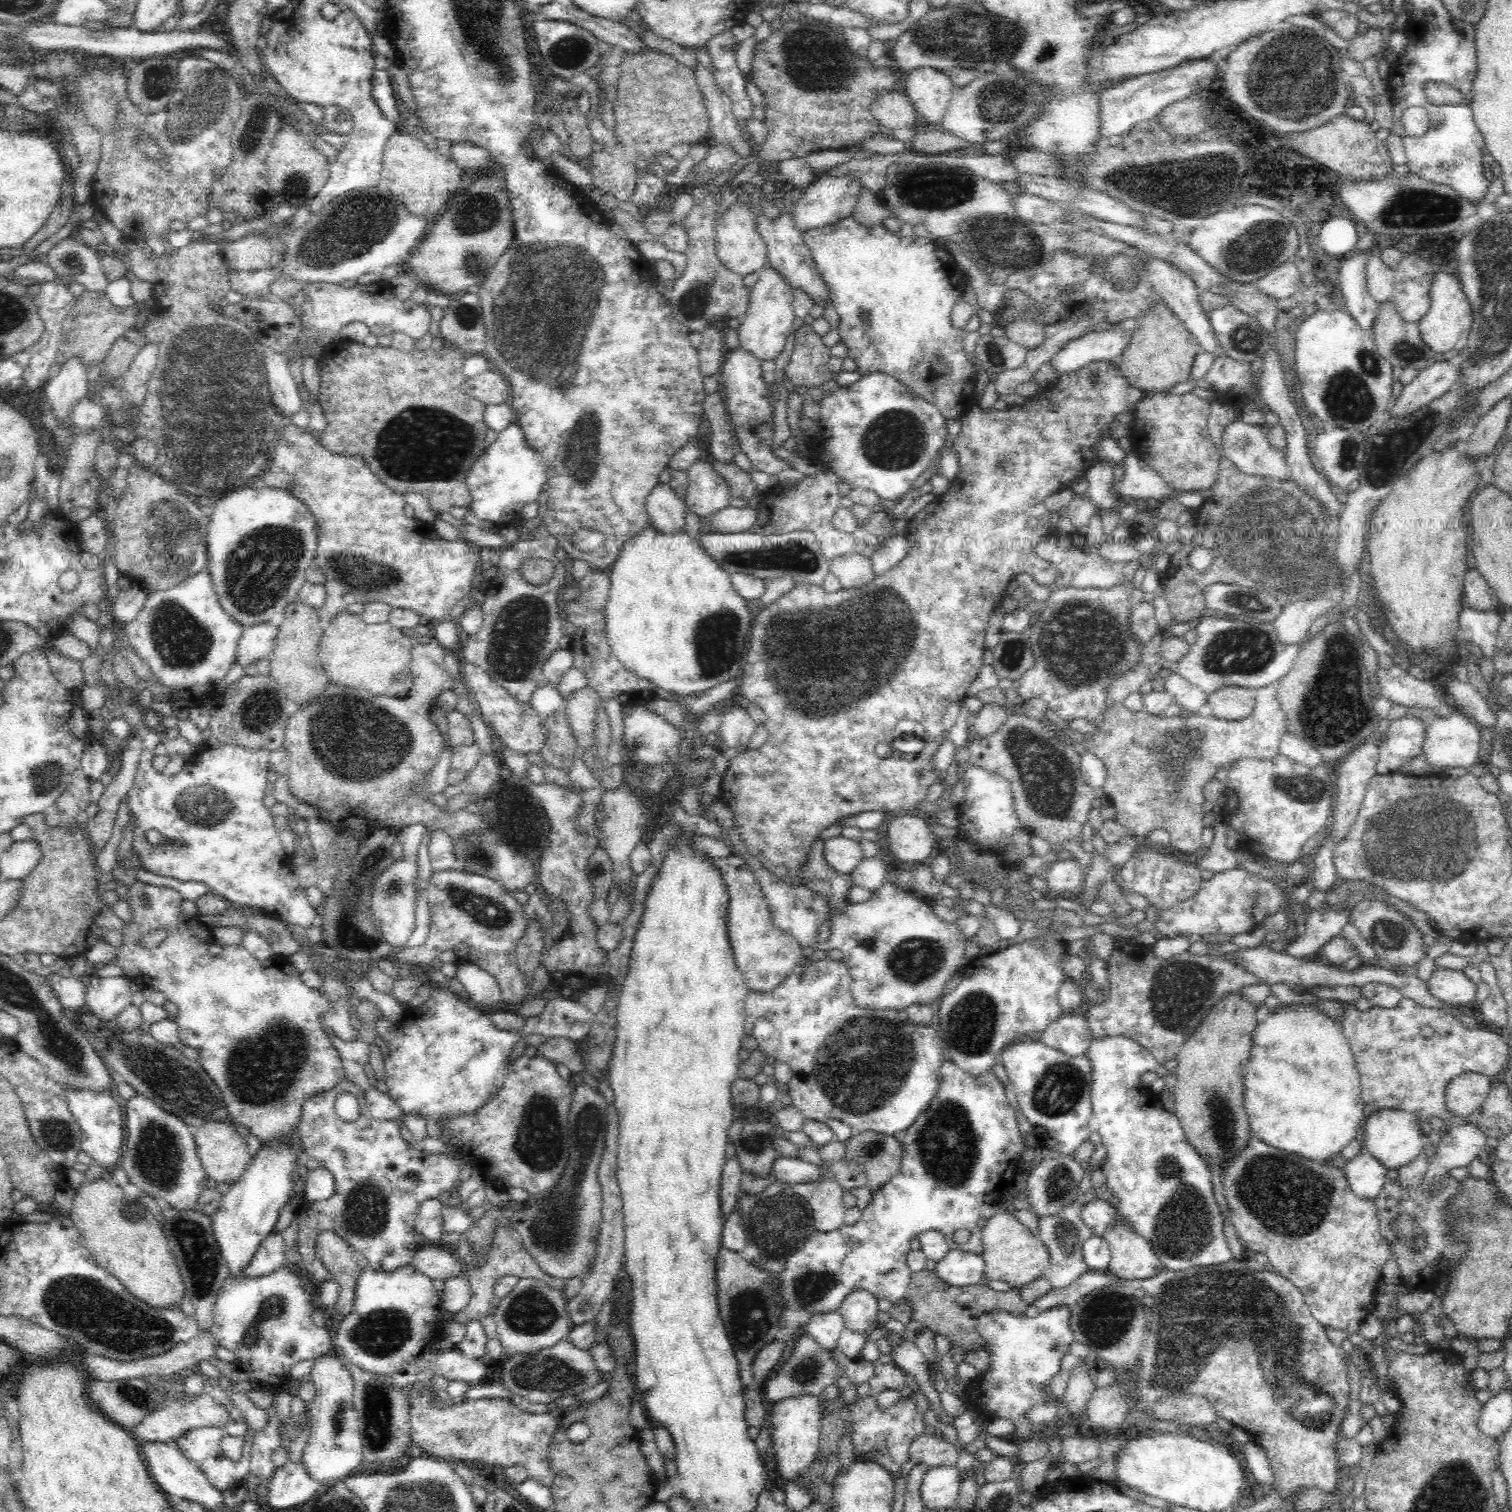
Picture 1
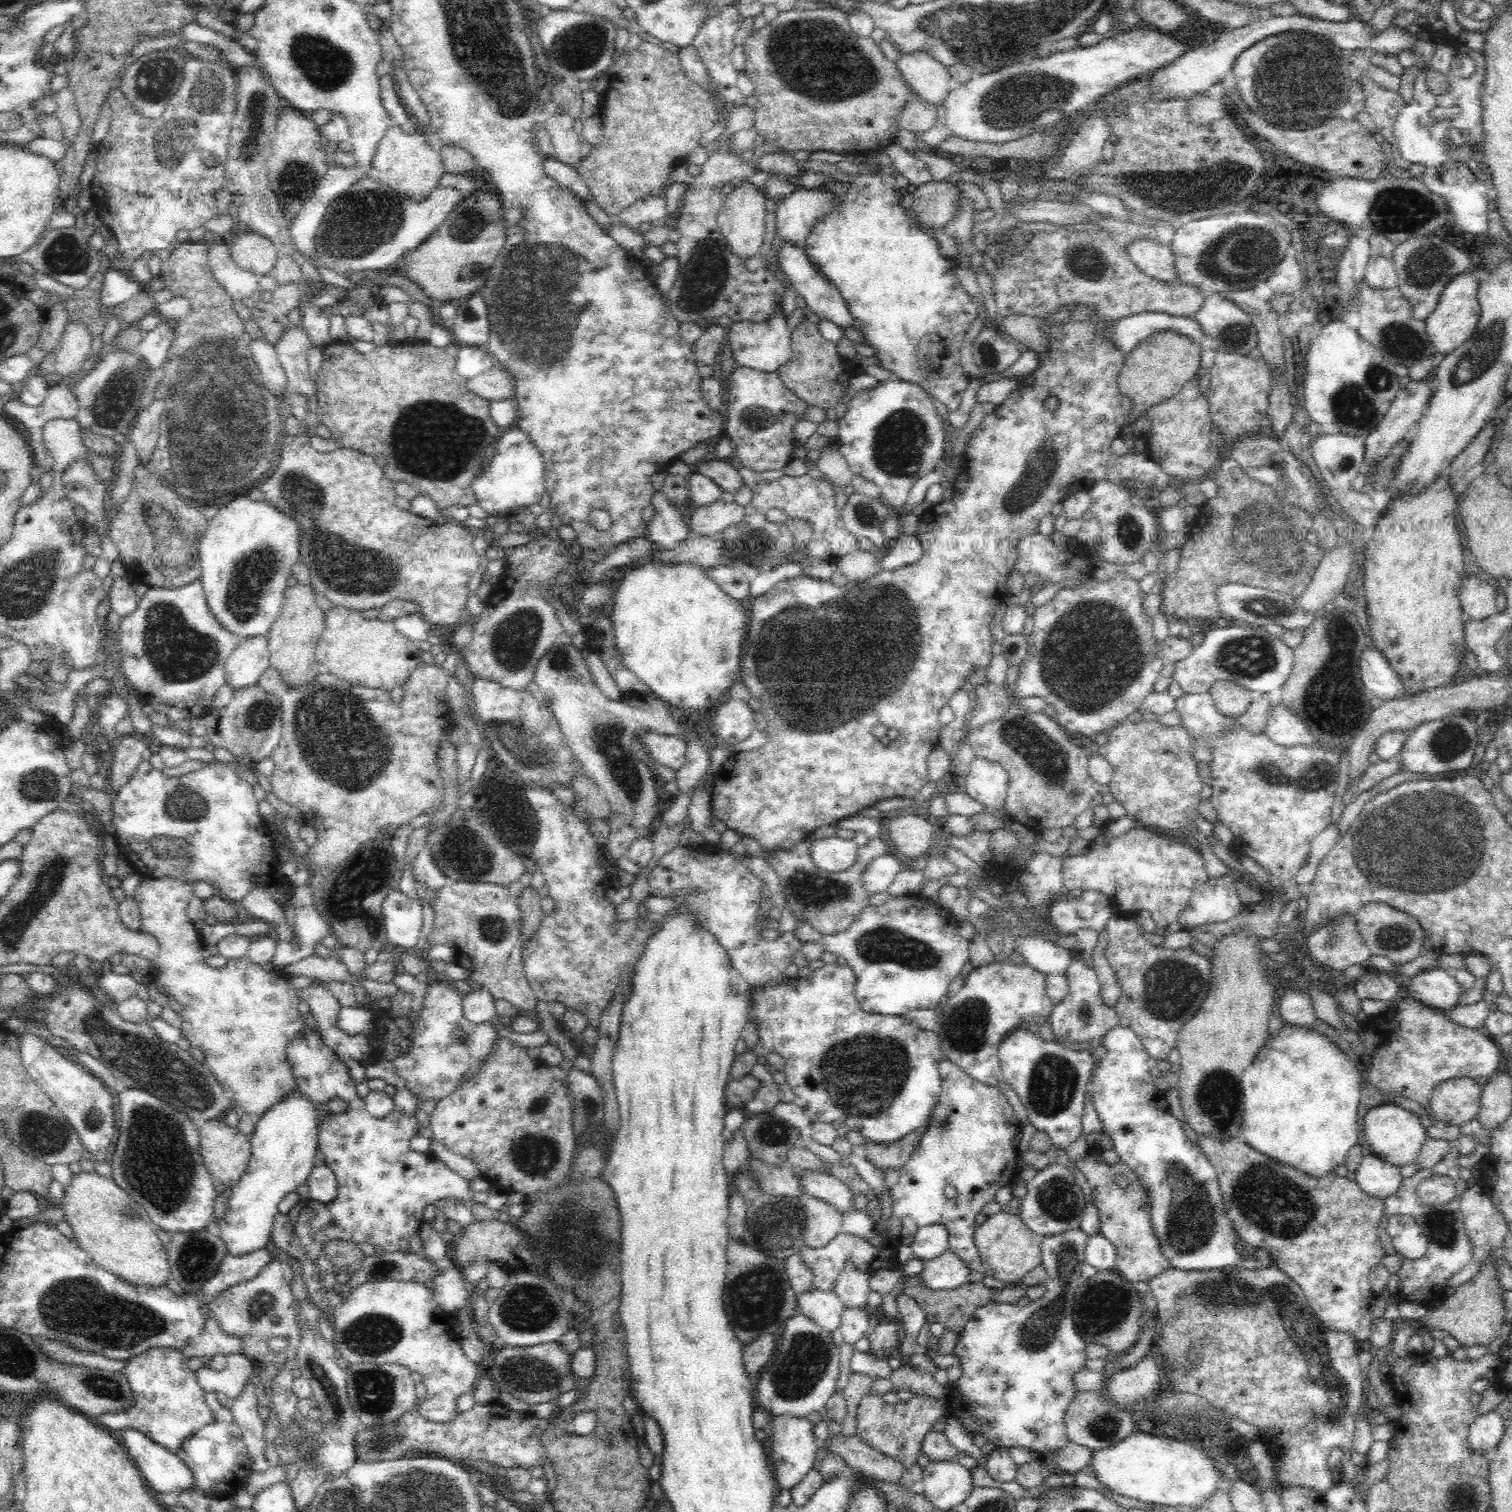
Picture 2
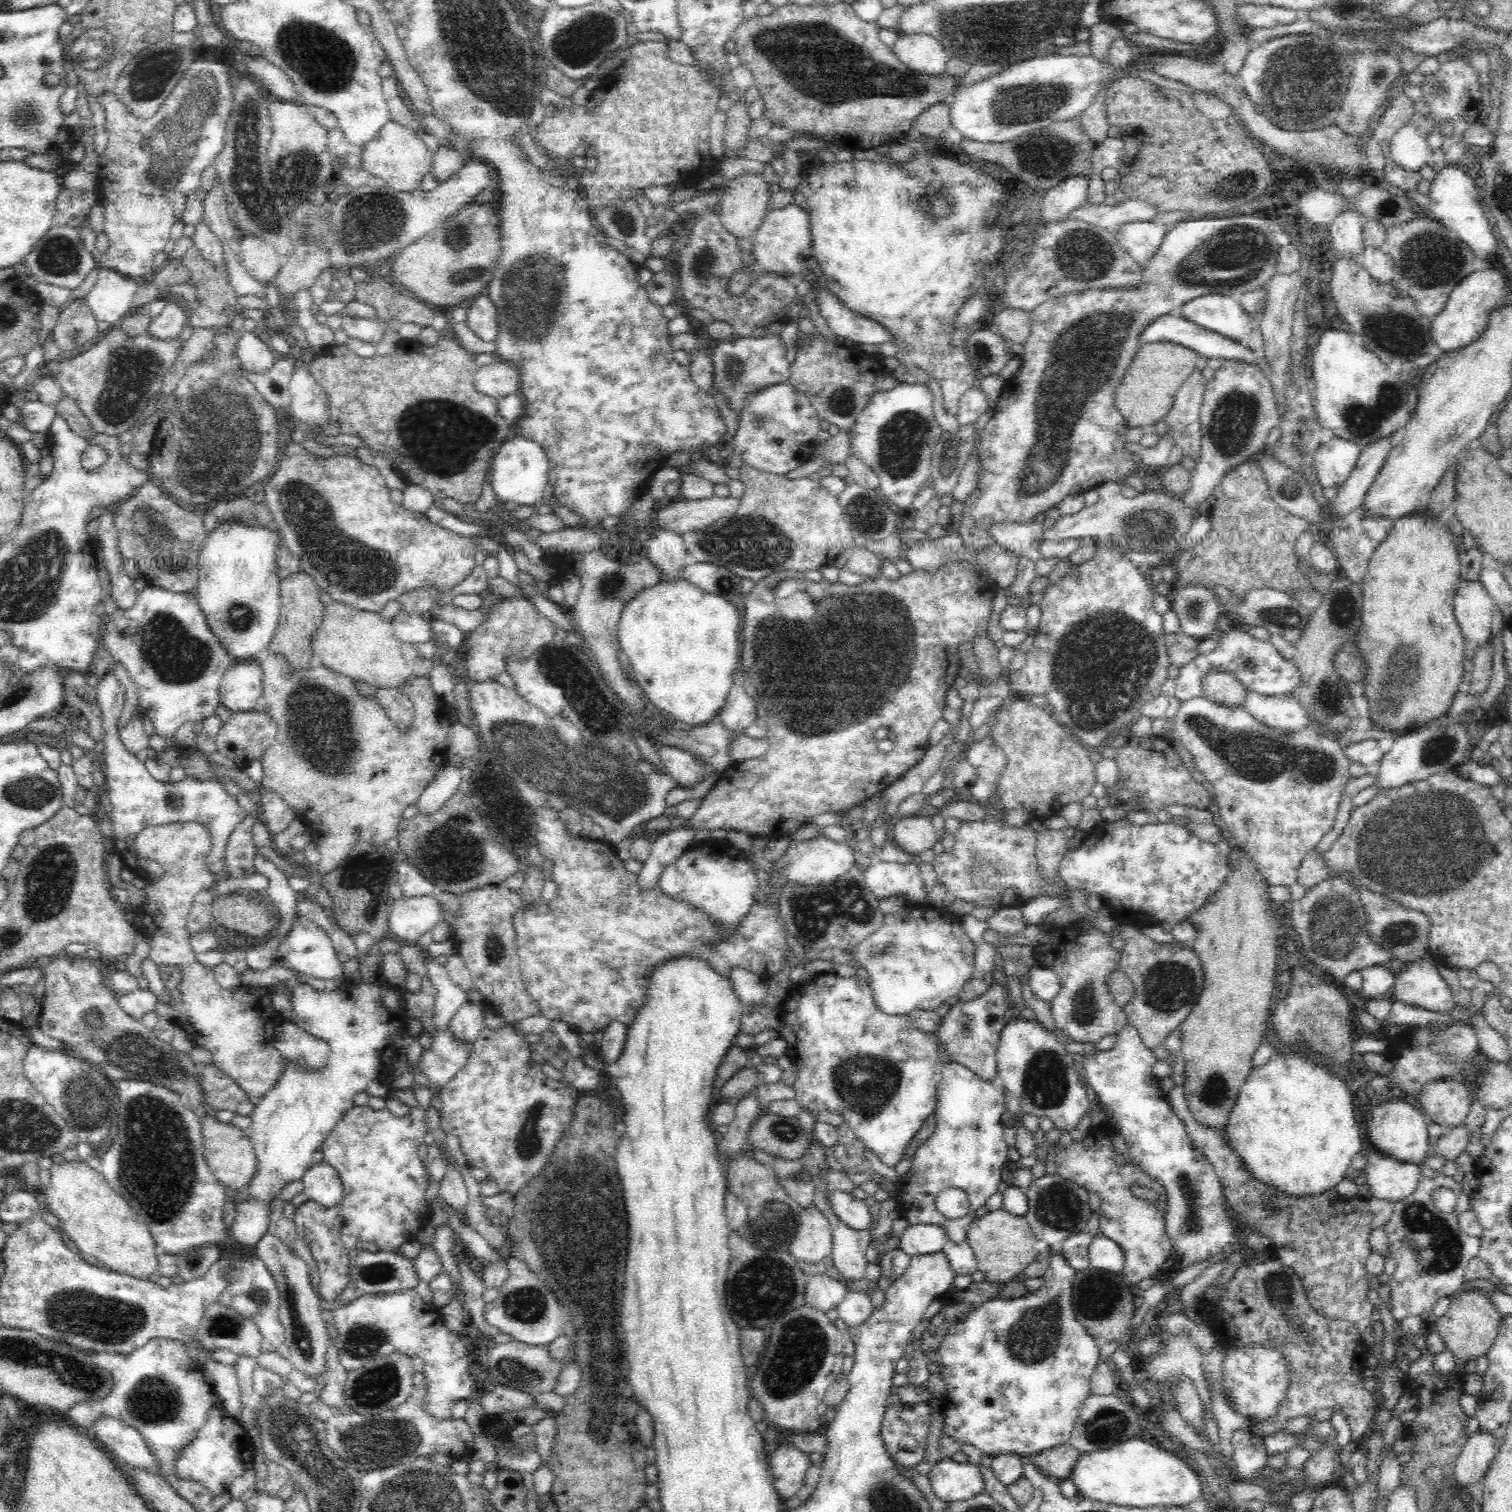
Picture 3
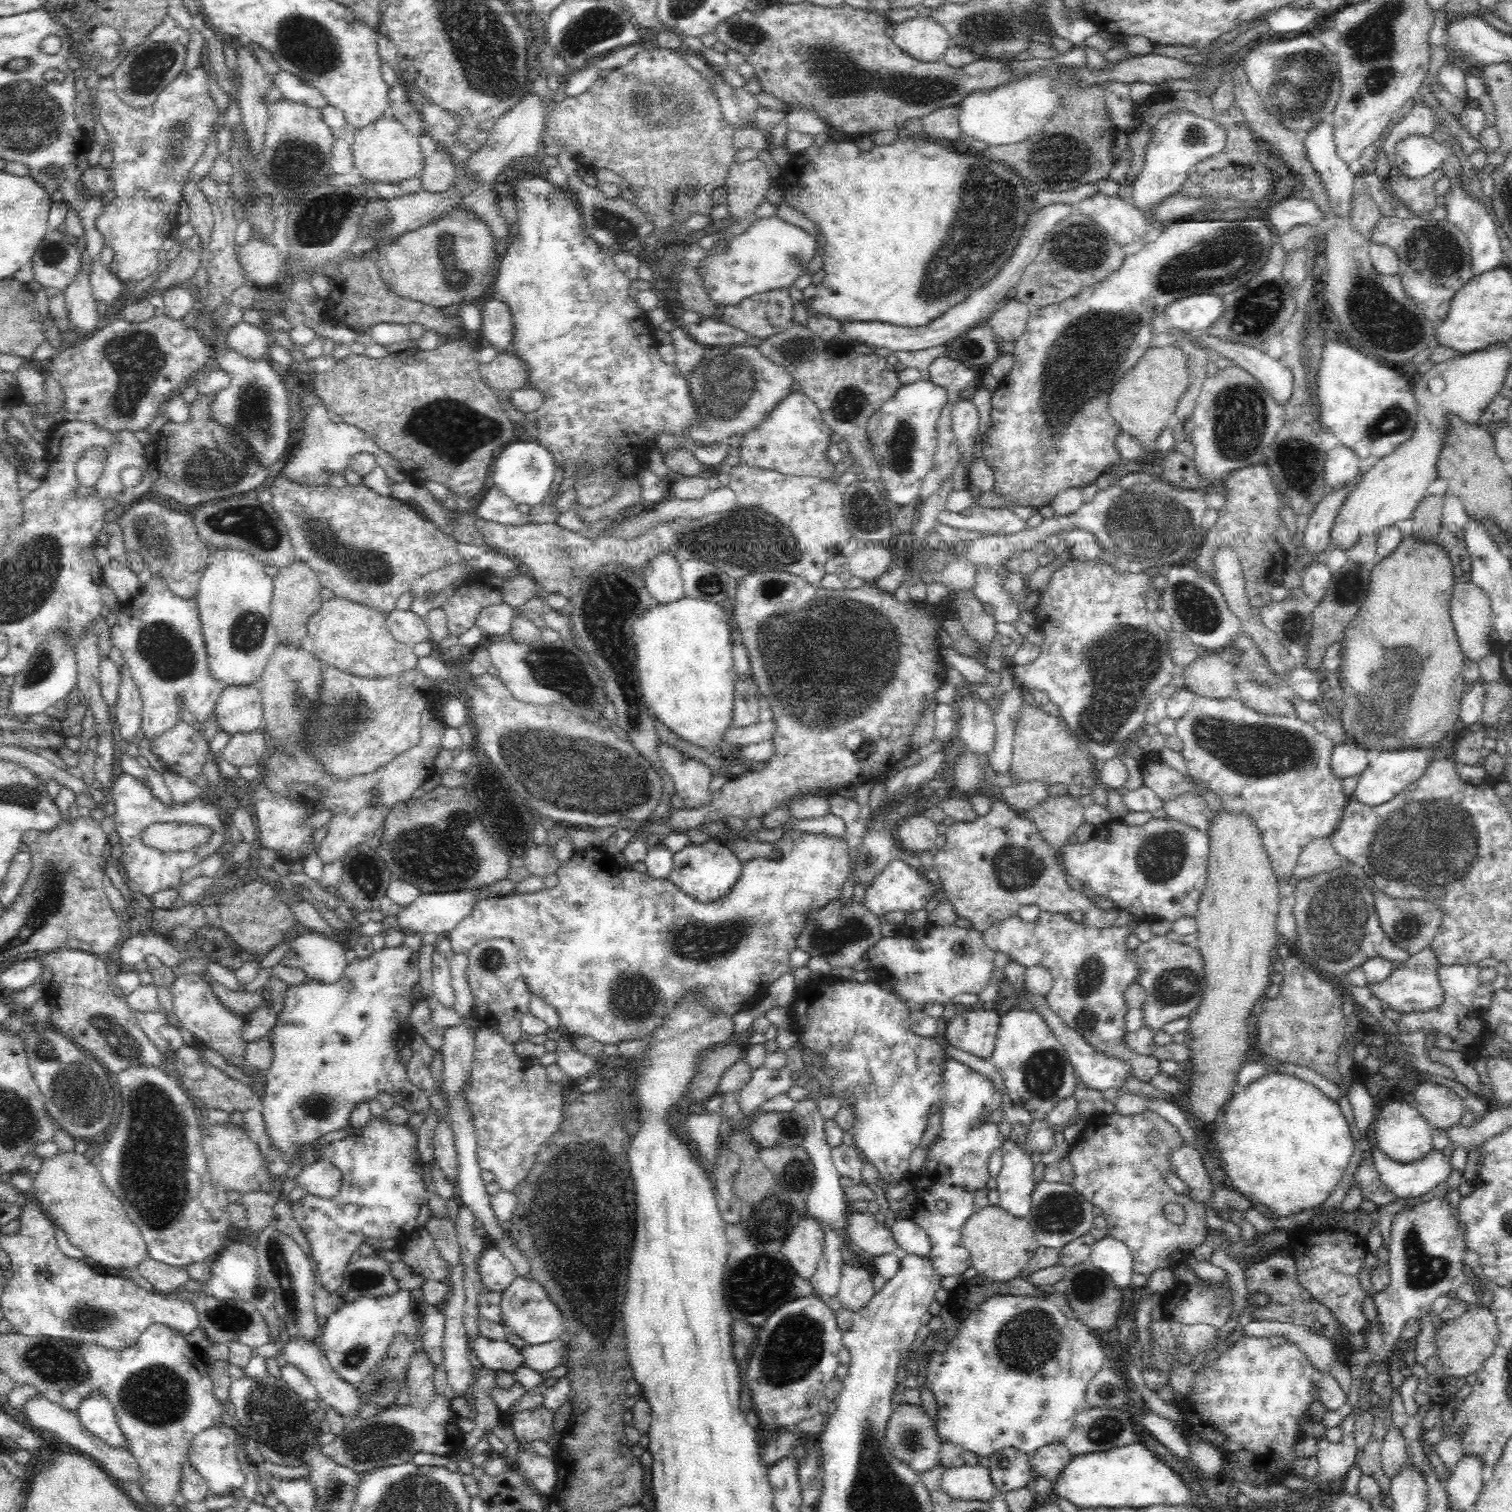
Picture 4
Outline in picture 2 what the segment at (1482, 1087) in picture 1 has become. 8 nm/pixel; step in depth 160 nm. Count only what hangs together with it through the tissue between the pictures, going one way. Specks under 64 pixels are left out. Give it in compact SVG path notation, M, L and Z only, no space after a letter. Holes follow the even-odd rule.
M1468 1077L1453 1078L1436 1087L1428 1114L1433 1121L1461 1127L1477 1118L1481 1094L1481 1081Z

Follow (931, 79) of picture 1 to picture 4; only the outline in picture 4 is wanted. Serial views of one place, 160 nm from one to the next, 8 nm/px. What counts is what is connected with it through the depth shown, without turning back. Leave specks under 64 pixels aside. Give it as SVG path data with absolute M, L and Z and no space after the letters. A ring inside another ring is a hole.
M928 17L893 25L894 44L906 55L926 62L940 62L952 46L946 29Z

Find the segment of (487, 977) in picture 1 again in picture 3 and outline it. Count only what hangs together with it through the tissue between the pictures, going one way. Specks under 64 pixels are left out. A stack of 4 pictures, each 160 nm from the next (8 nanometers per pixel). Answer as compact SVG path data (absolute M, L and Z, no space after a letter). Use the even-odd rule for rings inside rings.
M464 1001L451 1022L453 1033L466 1042L474 1042L485 1027L484 1015L482 1004Z

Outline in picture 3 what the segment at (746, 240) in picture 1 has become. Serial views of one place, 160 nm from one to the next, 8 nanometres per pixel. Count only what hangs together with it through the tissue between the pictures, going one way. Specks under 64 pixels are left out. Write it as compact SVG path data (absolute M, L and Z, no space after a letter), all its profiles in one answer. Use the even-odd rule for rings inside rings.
M744 174L729 182L728 188L723 190L724 194L717 204L720 206L719 220L728 233L739 238L753 240L757 234L766 214L769 212L769 200L771 199L773 188L764 181L761 176L754 174Z

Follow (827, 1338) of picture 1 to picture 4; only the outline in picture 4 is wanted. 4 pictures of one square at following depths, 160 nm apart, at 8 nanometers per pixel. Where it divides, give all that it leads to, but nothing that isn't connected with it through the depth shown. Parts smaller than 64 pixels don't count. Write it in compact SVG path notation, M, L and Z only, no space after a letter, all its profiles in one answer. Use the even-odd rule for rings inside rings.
M828 1226L824 1230L824 1252L816 1272L810 1276L813 1294L828 1302L837 1296L841 1281L841 1239Z

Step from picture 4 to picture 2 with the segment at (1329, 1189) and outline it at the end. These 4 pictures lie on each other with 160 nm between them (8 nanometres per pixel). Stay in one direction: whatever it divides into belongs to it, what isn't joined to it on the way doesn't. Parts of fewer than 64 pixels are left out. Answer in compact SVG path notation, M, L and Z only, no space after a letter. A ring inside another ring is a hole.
M1284 1023L1277 1032L1269 1034L1265 1042L1258 1049L1256 1058L1252 1064L1246 1067L1242 1073L1241 1083L1239 1086L1240 1093L1242 1094L1242 1108L1243 1108L1243 1122L1240 1130L1239 1138L1250 1147L1259 1150L1263 1154L1270 1156L1270 1158L1296 1167L1308 1175L1314 1177L1322 1177L1327 1173L1334 1171L1338 1165L1342 1165L1350 1148L1358 1145L1358 1135L1361 1132L1361 1086L1360 1086L1360 1073L1355 1067L1355 1063L1350 1061L1348 1054L1346 1054L1338 1044L1336 1044L1330 1037L1320 1033L1312 1026L1298 1026L1297 1024Z

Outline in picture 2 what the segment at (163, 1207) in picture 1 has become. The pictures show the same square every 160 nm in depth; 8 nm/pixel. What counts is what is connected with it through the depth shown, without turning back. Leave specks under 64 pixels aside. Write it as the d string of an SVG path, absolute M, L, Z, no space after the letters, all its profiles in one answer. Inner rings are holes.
M214 1226L203 1230L179 1231L170 1235L171 1240L167 1246L169 1270L171 1271L169 1278L178 1282L186 1294L196 1295L200 1299L202 1317L204 1317L205 1322L211 1312L208 1308L208 1302L205 1302L207 1298L203 1296L201 1288L206 1281L209 1281L217 1273L217 1270L221 1267L222 1260L227 1255L227 1249L219 1238Z

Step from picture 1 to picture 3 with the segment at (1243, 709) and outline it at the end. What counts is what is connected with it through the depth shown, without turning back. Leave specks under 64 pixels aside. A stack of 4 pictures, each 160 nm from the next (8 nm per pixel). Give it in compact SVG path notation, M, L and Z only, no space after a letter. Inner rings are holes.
M1222 671L1206 676L1202 689L1205 698L1230 709L1242 707L1248 696L1248 690L1232 674Z

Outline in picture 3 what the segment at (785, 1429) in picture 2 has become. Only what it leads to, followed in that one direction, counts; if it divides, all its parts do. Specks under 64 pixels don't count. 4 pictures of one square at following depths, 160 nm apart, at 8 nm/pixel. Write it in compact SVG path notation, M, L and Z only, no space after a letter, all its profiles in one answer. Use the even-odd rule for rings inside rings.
M790 1436L780 1439L778 1447L771 1452L769 1457L770 1474L774 1477L774 1486L782 1502L784 1499L795 1496L796 1492L798 1492L798 1488L800 1488L805 1481L806 1471L812 1466L810 1453L794 1446L789 1438Z

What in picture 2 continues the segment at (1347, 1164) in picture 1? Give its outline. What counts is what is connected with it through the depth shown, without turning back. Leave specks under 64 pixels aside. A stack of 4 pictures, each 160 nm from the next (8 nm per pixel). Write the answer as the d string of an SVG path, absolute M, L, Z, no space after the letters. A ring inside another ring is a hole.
M1372 1154L1363 1156L1362 1163L1354 1174L1362 1193L1370 1198L1382 1199L1394 1194L1394 1190L1398 1190L1403 1180L1398 1167L1381 1161Z

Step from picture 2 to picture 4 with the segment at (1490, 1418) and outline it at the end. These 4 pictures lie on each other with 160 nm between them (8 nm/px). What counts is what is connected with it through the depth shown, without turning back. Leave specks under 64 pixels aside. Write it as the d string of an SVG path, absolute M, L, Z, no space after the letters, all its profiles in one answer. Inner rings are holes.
M1463 1454L1452 1466L1446 1487L1450 1506L1466 1510L1478 1500L1487 1471L1479 1454Z

